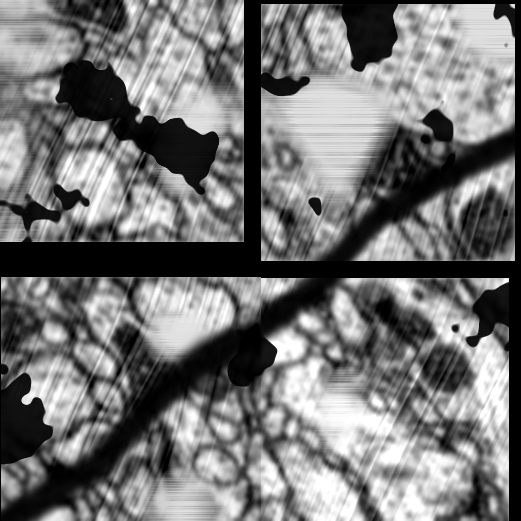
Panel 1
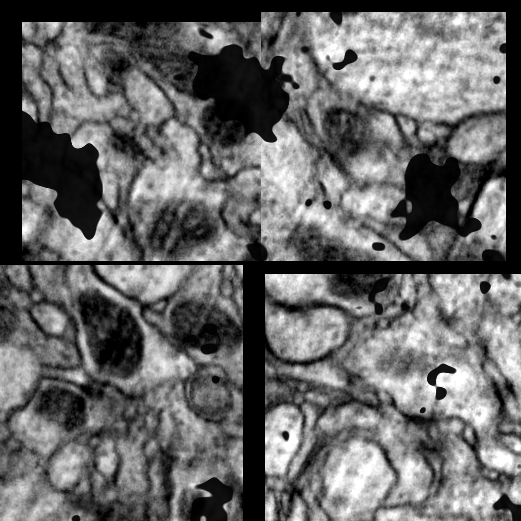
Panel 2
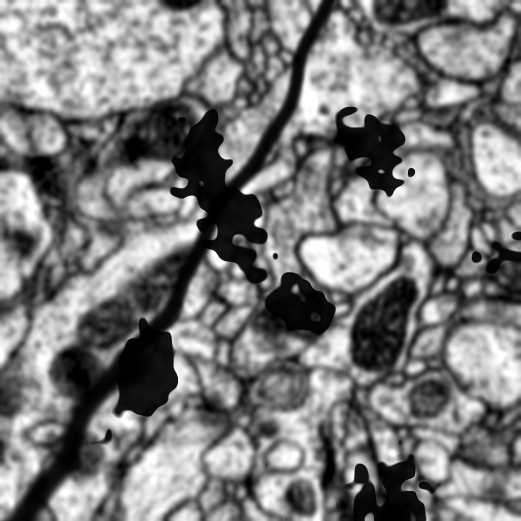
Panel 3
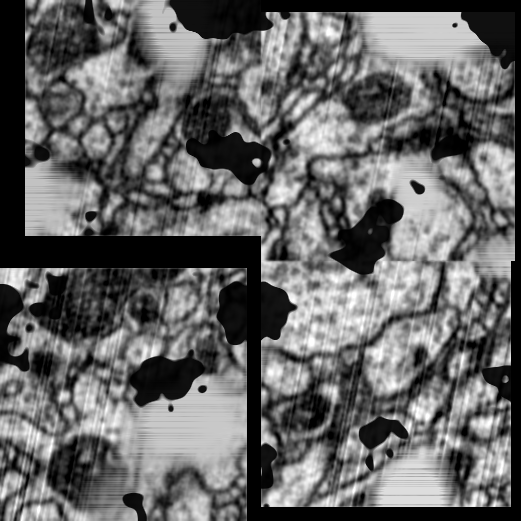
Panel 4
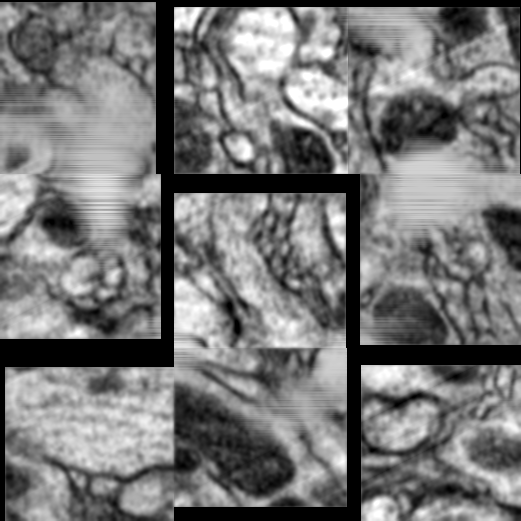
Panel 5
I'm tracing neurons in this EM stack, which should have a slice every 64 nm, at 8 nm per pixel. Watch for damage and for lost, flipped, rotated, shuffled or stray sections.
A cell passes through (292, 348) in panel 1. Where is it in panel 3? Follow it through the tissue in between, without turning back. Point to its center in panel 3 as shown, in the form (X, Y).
(193, 339)

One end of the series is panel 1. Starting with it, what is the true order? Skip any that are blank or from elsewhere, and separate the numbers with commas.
1, 3, 2, 5, 4

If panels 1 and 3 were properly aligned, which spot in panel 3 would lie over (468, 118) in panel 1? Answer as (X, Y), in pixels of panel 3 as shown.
(80, 97)

